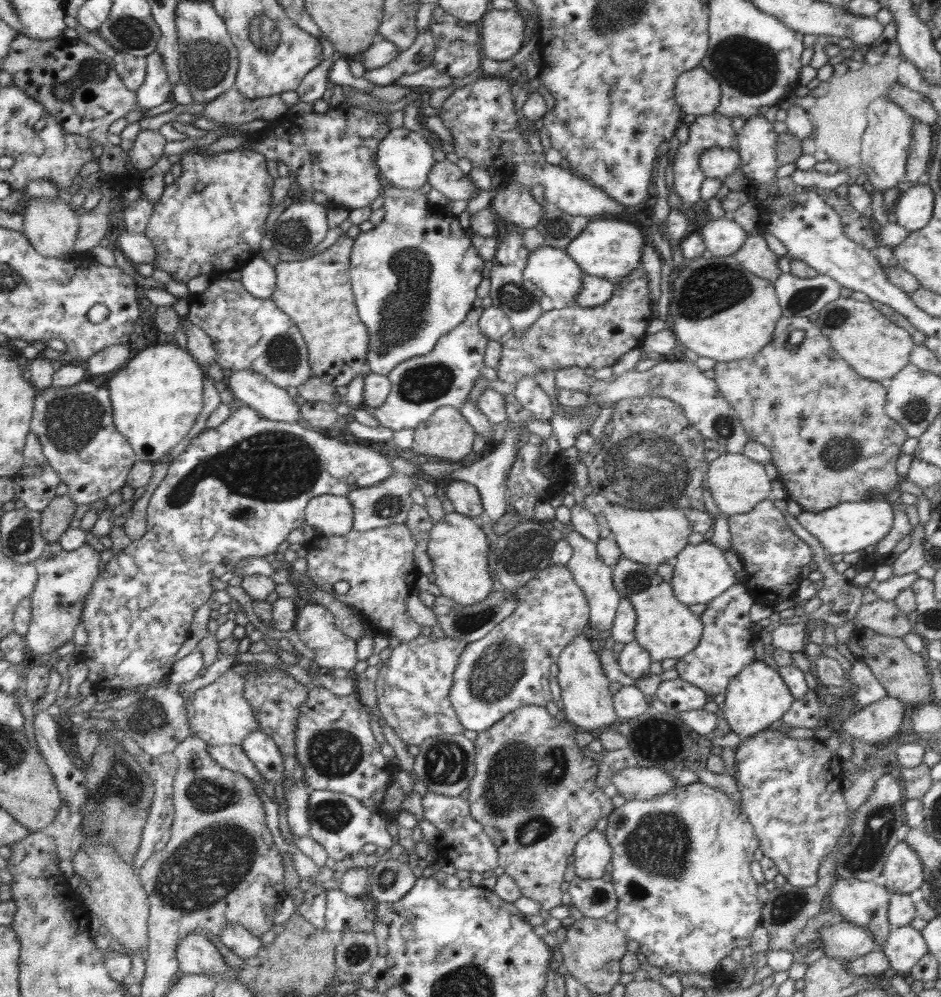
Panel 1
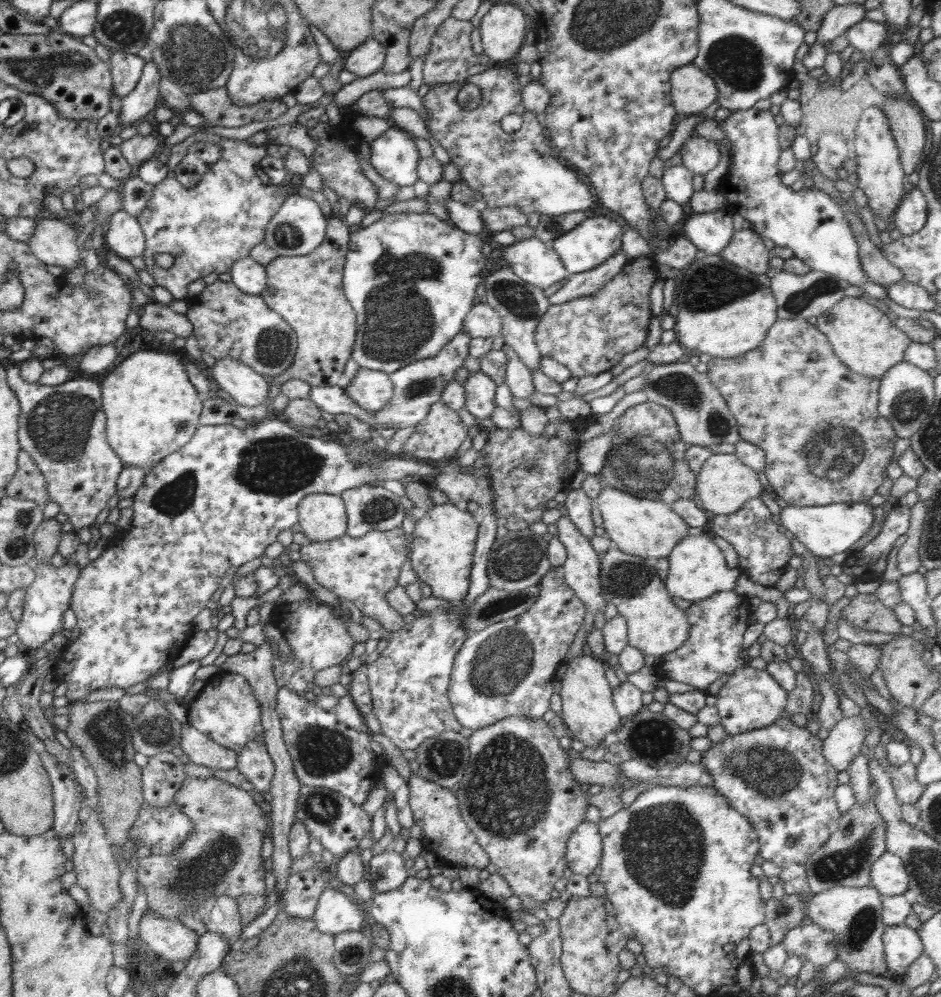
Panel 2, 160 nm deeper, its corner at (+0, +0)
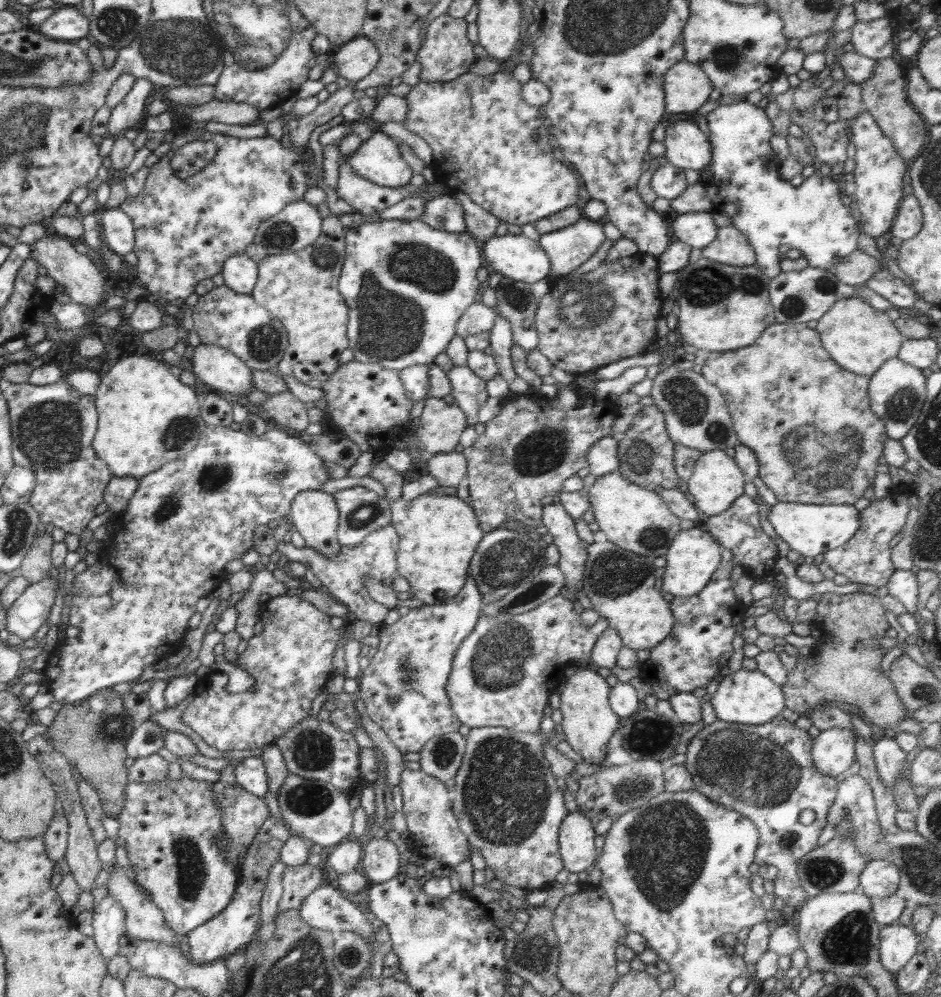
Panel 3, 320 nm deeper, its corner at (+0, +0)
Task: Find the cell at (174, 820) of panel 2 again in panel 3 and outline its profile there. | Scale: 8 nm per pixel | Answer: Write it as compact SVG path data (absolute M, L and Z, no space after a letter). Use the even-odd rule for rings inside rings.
M184 776L179 780L166 778L163 781L158 782L158 784L152 784L152 786L136 784L136 782L130 781L128 788L126 788L126 802L124 802L122 810L115 816L115 819L119 822L117 836L120 836L126 842L125 850L133 870L136 871L135 877L138 884L150 892L151 901L163 912L164 920L168 927L174 930L176 935L184 936L194 930L194 928L198 928L198 926L202 926L201 924L213 919L214 916L229 905L230 899L236 890L239 875L231 867L231 864L225 861L225 856L223 855L223 846L219 841L221 834L223 834L222 815L221 810L214 804L214 798L212 798L212 783L202 782L203 780L192 780Z

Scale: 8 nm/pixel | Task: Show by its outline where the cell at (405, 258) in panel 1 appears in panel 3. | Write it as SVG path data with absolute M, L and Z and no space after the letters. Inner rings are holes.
M410 219L410 220L379 220L378 222L372 222L372 223L362 223L358 227L354 228L348 228L345 232L345 261L340 273L338 288L340 291L340 294L342 295L342 298L345 300L346 305L349 309L348 314L348 326L347 326L347 337L349 340L348 346L349 349L354 353L354 358L356 360L359 360L363 363L378 363L381 364L384 368L390 369L391 371L400 372L401 370L404 370L405 368L408 368L410 366L418 365L418 364L430 364L434 362L434 358L438 356L441 352L446 351L446 347L448 346L448 343L454 336L456 335L456 324L458 324L458 320L460 320L460 316L466 312L466 310L470 307L470 304L473 304L474 298L476 298L476 294L478 294L478 288L480 288L480 285L482 283L476 279L476 272L478 272L478 268L482 268L484 266L484 259L483 259L483 248L481 244L478 244L478 241L474 239L471 235L468 235L467 233L454 233L454 232L448 232L444 230L437 230L436 228L432 228L431 226L426 225L426 223L420 221L419 219Z

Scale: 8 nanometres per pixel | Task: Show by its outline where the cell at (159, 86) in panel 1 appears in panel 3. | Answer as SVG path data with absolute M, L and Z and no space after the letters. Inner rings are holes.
M138 78L124 100L112 110L108 123L107 136L119 137L128 129L134 128L142 120L146 108L146 98L157 94L158 86L145 78Z

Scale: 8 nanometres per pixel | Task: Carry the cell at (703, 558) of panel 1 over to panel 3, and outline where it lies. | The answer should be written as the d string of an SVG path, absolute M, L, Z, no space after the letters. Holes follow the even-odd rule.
M696 526L680 529L666 553L666 567L659 588L674 597L697 595L709 583L722 557L721 544L708 531Z

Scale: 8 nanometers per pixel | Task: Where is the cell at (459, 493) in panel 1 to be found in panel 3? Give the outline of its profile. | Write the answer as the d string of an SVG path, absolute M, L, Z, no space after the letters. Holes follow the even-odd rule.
M444 452L432 456L428 463L428 472L439 482L439 489L457 488L464 480L467 471L467 461L458 452Z

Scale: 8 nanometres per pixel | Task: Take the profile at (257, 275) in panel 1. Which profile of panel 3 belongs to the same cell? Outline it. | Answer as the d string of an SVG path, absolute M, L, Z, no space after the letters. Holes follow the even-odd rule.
M245 254L230 256L224 261L221 273L224 285L234 292L250 295L258 278L258 265Z

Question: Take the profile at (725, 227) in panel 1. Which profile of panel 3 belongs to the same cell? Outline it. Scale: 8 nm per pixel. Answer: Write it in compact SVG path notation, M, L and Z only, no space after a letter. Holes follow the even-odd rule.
M713 212L680 214L672 222L672 232L676 240L695 249L704 249L714 242L718 230Z

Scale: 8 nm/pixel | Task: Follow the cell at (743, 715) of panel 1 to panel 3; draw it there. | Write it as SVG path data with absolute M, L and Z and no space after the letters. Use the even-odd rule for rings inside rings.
M741 669L728 674L720 682L718 690L712 696L711 705L716 711L717 720L732 724L758 725L766 724L782 714L785 697L780 685L758 670Z

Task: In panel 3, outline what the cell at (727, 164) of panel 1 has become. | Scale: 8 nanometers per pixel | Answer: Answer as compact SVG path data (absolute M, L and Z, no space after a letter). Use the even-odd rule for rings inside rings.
M675 121L666 126L663 140L668 164L684 170L702 171L712 158L709 138L695 121Z

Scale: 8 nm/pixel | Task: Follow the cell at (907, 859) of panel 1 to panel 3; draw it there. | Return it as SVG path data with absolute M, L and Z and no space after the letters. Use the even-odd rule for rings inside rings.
M868 861L859 876L859 890L866 896L887 897L899 890L900 871L892 861Z

